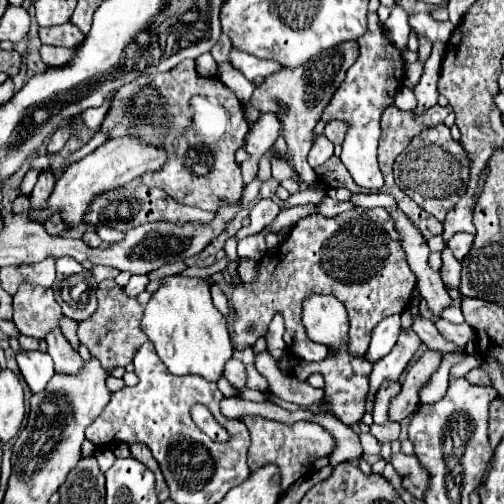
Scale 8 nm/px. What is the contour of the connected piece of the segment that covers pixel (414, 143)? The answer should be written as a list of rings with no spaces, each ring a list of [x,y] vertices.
[[[437,125],[433,129],[425,129],[415,139],[411,139],[411,145],[407,145],[407,149],[395,159],[393,175],[401,191],[405,191],[427,213],[443,221],[447,211],[451,211],[467,193],[469,163],[471,161],[467,159],[461,141],[455,141],[451,137],[449,127]]]

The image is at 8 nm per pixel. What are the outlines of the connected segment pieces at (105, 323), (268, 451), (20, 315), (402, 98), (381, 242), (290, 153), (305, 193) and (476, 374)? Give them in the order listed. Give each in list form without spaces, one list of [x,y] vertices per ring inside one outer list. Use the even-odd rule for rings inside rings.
[[[101,281],[97,287],[97,311],[91,319],[79,323],[77,335],[79,341],[91,351],[95,359],[99,359],[101,367],[107,371],[113,371],[115,367],[125,367],[133,361],[139,347],[147,341],[145,333],[139,329],[143,307],[133,299],[123,295],[121,287],[115,281]]]
[[[243,417],[243,421],[251,433],[251,447],[249,447],[249,461],[247,461],[249,469],[257,471],[267,463],[277,465],[281,469],[281,491],[287,491],[297,479],[307,475],[313,469],[313,463],[319,457],[331,455],[335,447],[335,441],[329,435],[329,431],[325,431],[317,423],[301,421],[301,423],[285,425],[263,417]]]
[[[23,285],[13,297],[13,321],[21,335],[43,339],[59,327],[61,317],[63,311],[55,303],[53,289]]]
[[[403,85],[403,87],[397,91],[393,103],[395,103],[399,109],[403,109],[403,111],[413,111],[413,109],[417,107],[417,99],[415,99],[413,89],[409,89],[409,87]]]
[[[383,207],[353,209],[351,217],[323,217],[319,213],[299,219],[291,231],[291,237],[279,247],[267,251],[261,259],[257,283],[245,283],[233,291],[235,309],[235,343],[237,349],[255,345],[257,337],[267,333],[267,325],[273,313],[283,313],[285,317],[285,343],[293,355],[305,361],[321,361],[328,355],[328,348],[307,339],[307,331],[301,323],[301,303],[311,295],[331,293],[341,299],[349,313],[351,325],[351,351],[363,355],[371,341],[373,327],[395,313],[403,313],[409,305],[409,293],[415,285],[415,275],[407,267],[407,257],[403,255],[403,245],[399,243],[399,233],[391,215]]]
[[[357,41],[339,43],[337,47],[331,47],[331,49],[323,51],[323,53],[319,53],[315,59],[311,59],[309,63],[305,63],[305,65],[301,65],[297,69],[285,67],[283,71],[275,73],[275,75],[269,75],[265,79],[265,83],[259,85],[257,91],[251,95],[249,103],[257,111],[273,111],[273,113],[277,113],[279,121],[287,127],[287,131],[283,131],[285,141],[287,141],[287,155],[285,157],[293,159],[295,171],[301,175],[301,179],[305,183],[319,181],[317,175],[315,175],[315,171],[307,163],[307,153],[309,153],[309,149],[313,145],[311,143],[313,127],[319,121],[323,107],[329,103],[329,99],[337,91],[339,83],[343,81],[347,69],[357,61],[357,57],[359,57],[359,45],[357,45]],[[279,103],[285,103],[289,107],[287,115],[279,115],[279,107],[277,107]]]
[[[302,189],[301,191],[291,195],[286,200],[286,205],[283,209],[288,209],[298,205],[305,205],[305,204],[318,204],[320,203],[324,197],[327,196],[326,191],[316,191],[312,189]]]
[[[477,367],[477,369],[471,369],[467,375],[465,375],[473,385],[491,385],[491,379],[483,373],[483,369],[481,367]]]

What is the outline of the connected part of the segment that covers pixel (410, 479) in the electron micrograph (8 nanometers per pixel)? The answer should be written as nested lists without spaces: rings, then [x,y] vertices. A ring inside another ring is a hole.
[[[391,455],[391,463],[395,467],[395,471],[403,477],[403,485],[407,491],[411,491],[411,495],[415,495],[417,499],[423,499],[423,495],[427,493],[427,471],[423,471],[423,465],[419,463],[419,459],[415,459],[415,455]]]

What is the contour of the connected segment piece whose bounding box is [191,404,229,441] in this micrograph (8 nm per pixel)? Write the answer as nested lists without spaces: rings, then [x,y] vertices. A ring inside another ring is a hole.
[[[196,404],[191,409],[191,417],[197,423],[197,427],[213,441],[229,441],[229,431],[217,423],[211,412],[202,404]]]

